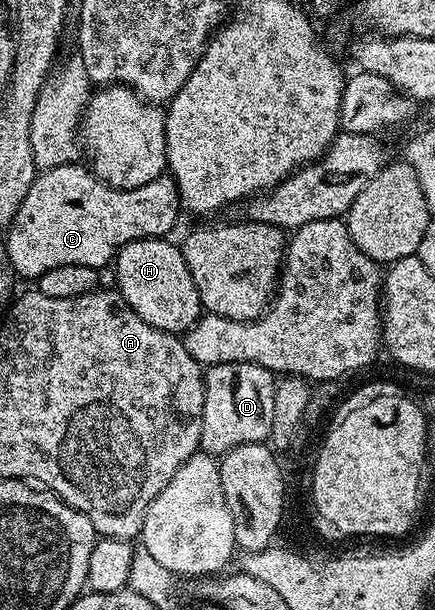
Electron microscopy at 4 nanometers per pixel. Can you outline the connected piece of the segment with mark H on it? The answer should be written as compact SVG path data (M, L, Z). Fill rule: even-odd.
M142 238L125 244L113 259L117 289L126 306L145 324L179 336L191 329L201 316L199 293L189 276L182 249L167 238Z

